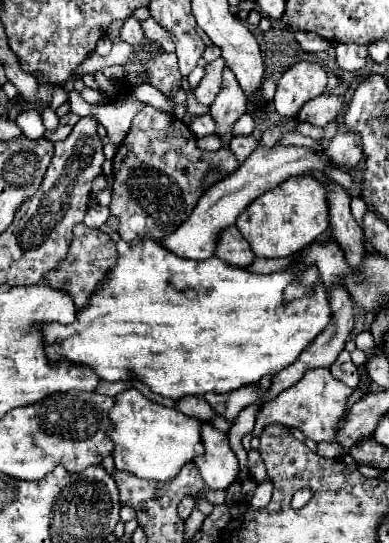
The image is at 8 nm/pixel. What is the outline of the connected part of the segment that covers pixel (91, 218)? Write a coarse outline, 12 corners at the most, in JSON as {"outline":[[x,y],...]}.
{"outline":[[98,205],[88,209],[84,223],[102,227],[110,209]]}

